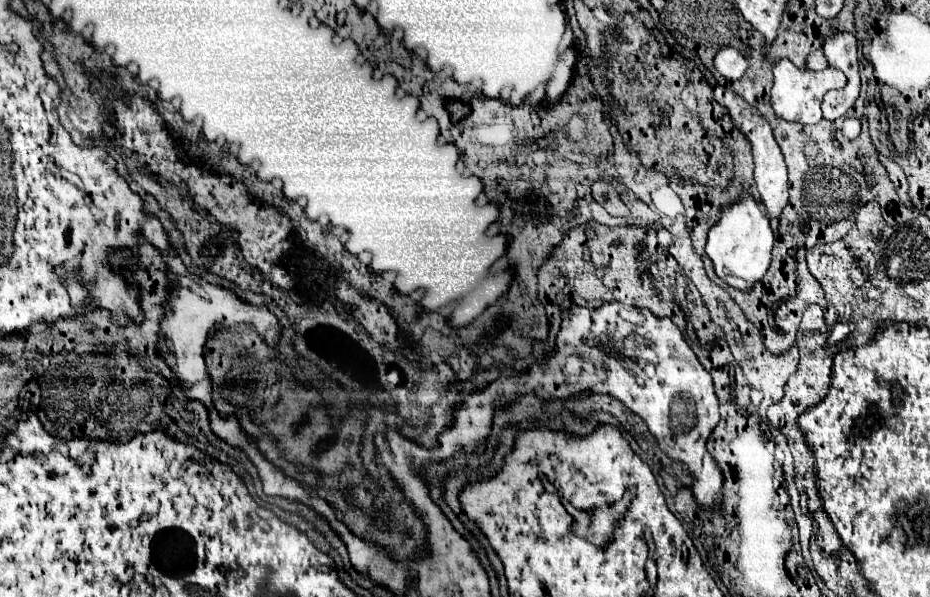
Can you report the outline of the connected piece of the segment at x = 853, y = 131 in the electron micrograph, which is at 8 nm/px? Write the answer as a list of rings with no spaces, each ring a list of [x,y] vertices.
[[[845,118],[843,122],[843,136],[847,136],[849,140],[855,140],[861,132],[861,122],[857,118]]]

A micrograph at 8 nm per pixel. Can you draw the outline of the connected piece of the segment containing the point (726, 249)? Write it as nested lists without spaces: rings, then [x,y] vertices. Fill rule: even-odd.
[[[743,196],[737,204],[721,208],[721,220],[709,230],[705,254],[713,260],[715,274],[729,286],[749,292],[765,276],[771,262],[773,232],[769,218],[753,196]]]

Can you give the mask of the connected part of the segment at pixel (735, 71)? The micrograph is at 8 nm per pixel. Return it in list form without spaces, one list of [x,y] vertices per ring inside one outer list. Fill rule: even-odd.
[[[723,48],[715,56],[715,66],[729,80],[739,80],[749,68],[749,60],[737,48]]]

